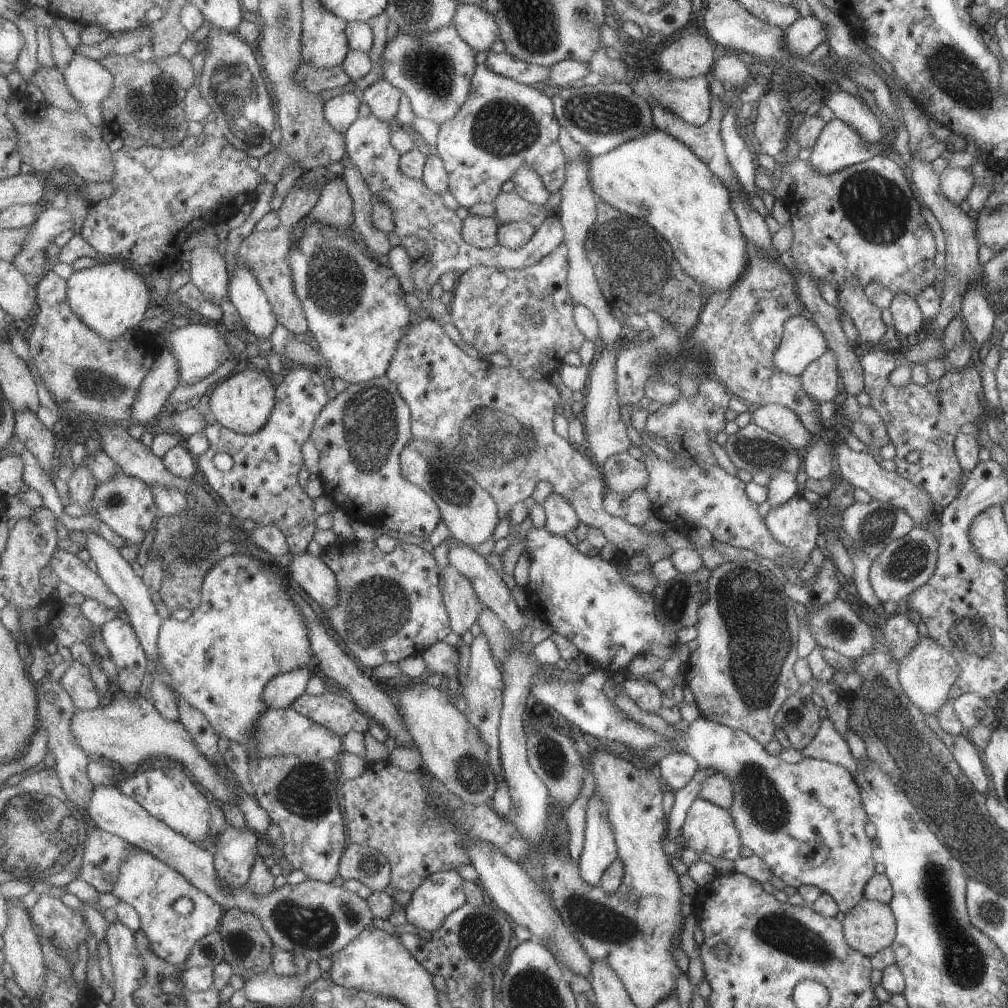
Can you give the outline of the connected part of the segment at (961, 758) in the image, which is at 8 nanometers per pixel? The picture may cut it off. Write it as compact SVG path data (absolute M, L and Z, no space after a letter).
M927 714L924 716L924 721L929 730L945 744L945 746L955 755L956 761L962 765L963 770L971 777L975 790L981 790L981 792L987 793L987 778L985 777L985 770L982 769L981 757L977 753L976 746L972 744L969 739L966 739L962 735L951 736L947 732L941 730L939 722L937 722L937 716L933 714Z

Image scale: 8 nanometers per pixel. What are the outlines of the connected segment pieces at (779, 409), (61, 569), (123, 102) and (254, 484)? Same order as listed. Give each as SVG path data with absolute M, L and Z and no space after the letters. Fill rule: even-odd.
M771 403L752 408L750 420L771 434L786 440L795 450L807 448L814 437L789 408Z
M59 549L50 562L53 572L80 592L86 599L97 599L109 608L117 610L122 616L125 610L121 599L107 586L98 571L93 572L80 556Z
M113 55L103 59L102 63L115 77L112 94L103 100L103 116L109 129L122 139L124 146L134 149L156 146L165 150L179 146L188 137L189 118L185 112L185 99L188 91L174 80L171 74L165 72L155 60L145 62L135 55Z
M295 367L276 388L276 408L272 412L270 421L259 432L244 435L234 430L225 428L219 421L211 421L203 430L209 442L207 451L197 458L198 468L204 474L206 483L217 496L220 496L224 504L231 512L233 521L250 518L257 526L275 525L278 526L287 535L291 555L305 554L309 542L313 540L313 534L317 530L315 520L314 498L310 498L306 490L299 484L299 472L305 466L303 454L303 445L310 439L317 417L320 416L323 409L329 404L327 388L325 388L324 372L320 372L313 367L299 368ZM229 452L234 465L229 471L219 470L213 462L217 453Z

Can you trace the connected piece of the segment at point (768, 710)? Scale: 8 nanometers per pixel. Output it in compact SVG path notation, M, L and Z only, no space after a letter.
M723 561L710 571L707 598L697 609L697 624L694 626L697 647L689 653L685 662L684 682L703 718L742 730L763 746L775 738L773 717L779 706L799 691L800 683L793 673L793 664L798 659L799 630L794 602L785 594L773 573L760 564Z

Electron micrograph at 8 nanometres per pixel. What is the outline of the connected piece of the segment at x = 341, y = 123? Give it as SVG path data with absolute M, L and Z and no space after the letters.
M343 92L331 97L325 104L325 118L341 134L345 134L357 119L361 108L361 95L358 92Z

